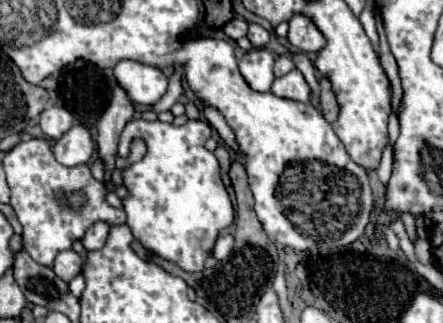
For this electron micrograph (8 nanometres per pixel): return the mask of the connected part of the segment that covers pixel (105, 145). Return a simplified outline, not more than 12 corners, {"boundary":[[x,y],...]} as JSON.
{"boundary":[[115,86],[97,124],[99,158],[115,170],[119,136],[133,116],[131,100]]}

